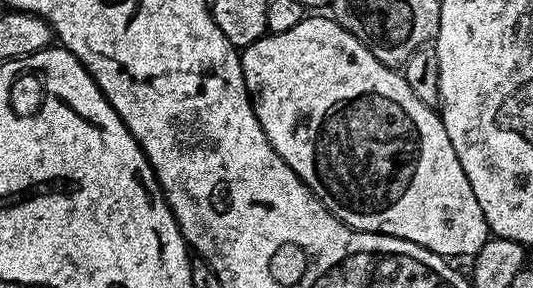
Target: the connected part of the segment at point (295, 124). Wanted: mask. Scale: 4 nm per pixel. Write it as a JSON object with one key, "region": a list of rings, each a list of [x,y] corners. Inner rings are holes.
{"region":[[[305,16],[301,20],[301,24],[296,24],[295,27],[289,28],[289,32],[277,32],[276,34],[266,33],[261,40],[257,40],[253,44],[242,47],[241,68],[245,76],[247,91],[251,97],[251,106],[255,109],[255,115],[261,124],[261,128],[265,132],[265,136],[269,140],[269,144],[273,144],[273,148],[281,156],[281,160],[285,160],[285,164],[289,164],[289,168],[293,168],[295,175],[315,193],[316,198],[322,202],[324,208],[326,208],[329,213],[337,215],[346,226],[351,226],[354,230],[364,230],[365,232],[373,232],[374,234],[388,234],[394,238],[404,238],[413,244],[417,244],[421,248],[425,248],[429,252],[441,254],[448,260],[456,260],[455,258],[461,257],[462,254],[474,256],[488,240],[489,231],[487,221],[481,212],[481,204],[477,204],[477,196],[473,196],[473,188],[469,188],[469,180],[465,176],[465,168],[461,168],[461,160],[457,160],[457,152],[453,152],[453,144],[449,144],[449,132],[445,132],[442,117],[440,117],[432,107],[425,105],[421,100],[417,100],[413,88],[409,88],[409,84],[403,79],[403,75],[398,69],[389,67],[381,60],[377,60],[377,56],[373,56],[373,52],[369,52],[369,48],[365,44],[361,44],[357,41],[348,30],[341,28],[341,24],[337,24],[334,17],[326,17],[327,18],[311,18],[311,16]]]}

